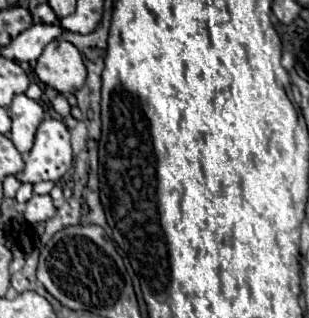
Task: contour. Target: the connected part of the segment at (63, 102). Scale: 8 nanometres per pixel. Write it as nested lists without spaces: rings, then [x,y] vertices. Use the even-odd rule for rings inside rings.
[[[59,93],[52,102],[53,109],[64,118],[65,123],[69,128],[73,128],[77,124],[77,120],[71,115],[71,106],[68,103],[67,97]]]

